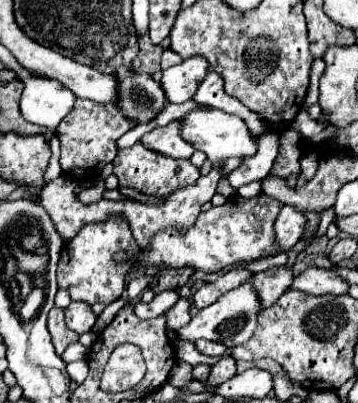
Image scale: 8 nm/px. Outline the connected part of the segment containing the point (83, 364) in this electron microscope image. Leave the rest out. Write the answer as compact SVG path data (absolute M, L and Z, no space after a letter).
M73 361L67 363L67 373L75 383L83 383L87 377L87 361Z

